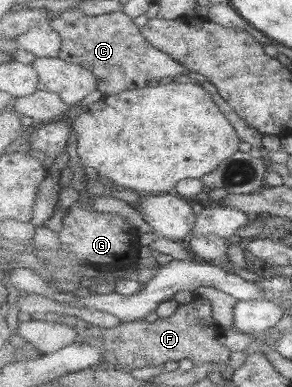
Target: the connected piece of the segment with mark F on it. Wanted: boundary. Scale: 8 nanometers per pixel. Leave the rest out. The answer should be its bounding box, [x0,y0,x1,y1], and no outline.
[59,299,232,369]

